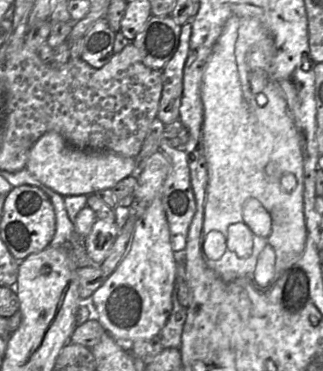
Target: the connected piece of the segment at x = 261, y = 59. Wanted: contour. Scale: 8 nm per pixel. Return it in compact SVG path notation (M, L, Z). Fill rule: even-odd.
M231 16L225 23L219 37L218 37L219 40L217 40L217 45L218 45L218 48L219 48L219 45L227 45L227 48L235 48L235 55L232 56L232 59L231 58L227 58L227 56L217 56L217 53L218 50L217 49L217 46L213 48L212 52L211 52L211 55L210 55L210 58L209 58L209 62L207 64L207 67L206 67L206 70L204 72L204 76L203 76L203 82L202 82L202 103L203 103L203 108L204 108L204 121L203 121L203 140L204 140L204 145L205 145L205 155L206 155L206 160L207 160L207 165L208 165L208 184L207 184L207 198L205 200L205 206L204 206L204 222L203 222L203 235L207 236L209 232L211 231L218 231L220 233L223 234L223 236L227 236L227 231L228 231L228 227L231 225L231 224L235 224L235 223L245 223L248 227L250 227L244 220L244 216L243 216L243 207L244 207L244 204L245 202L249 199L249 198L255 198L257 199L262 205L263 207L269 212L271 213L272 209L274 206L282 206L283 210L286 211L287 213L287 221L285 224L278 224L278 223L275 223L275 222L272 222L272 230L271 230L271 233L269 236L267 237L262 237L262 236L259 236L259 235L256 235L256 234L253 234L253 250L252 250L252 253L251 255L248 257L248 258L240 258L238 257L234 252L232 252L229 248L226 247L225 249L225 252L224 254L219 258L219 259L214 259L212 260L211 258L209 258L206 253L205 253L205 248L204 248L204 245L202 247L203 249L203 252L205 254L205 260L206 260L206 263L208 264L209 268L219 277L221 278L222 280L224 280L225 282L235 282L238 278L250 278L254 283L254 273L255 273L255 270L256 270L256 266L257 266L257 263L258 263L258 259L259 259L259 255L261 254L261 252L264 250L264 248L266 246L271 246L272 249L274 250L274 253L275 253L275 264L274 264L274 271L273 271L273 274L274 274L274 280L278 279L282 274L283 272L289 267L291 266L293 263L295 263L300 257L301 255L303 254L303 251L304 251L304 248L305 248L305 241L306 241L306 226L305 226L305 218L304 218L304 182L302 181L302 175L304 175L304 165L303 165L303 157L302 157L302 152L301 152L301 147L300 147L300 138L299 138L299 134L297 132L297 129L296 129L296 126L294 124L294 121L293 119L291 119L290 115L289 115L289 109L288 109L288 104L287 104L287 99L286 99L286 93L283 89L283 86L279 85L278 82L275 80L274 76L273 76L273 60L274 58L276 57L276 49L275 49L275 45L273 43L273 40L271 38L271 36L269 35L268 31L262 27L262 25L260 24L260 22L254 18L254 17L243 17L243 18L239 18L237 16ZM267 162L275 162L277 163L277 165L279 166L279 169L280 171L282 172L282 175L285 174L285 173L291 173L295 176L296 180L297 180L297 184L296 184L296 187L294 190L292 190L291 192L285 192L283 190L283 185L281 184L280 180L281 178L271 178L269 177L266 173L265 173L265 166L267 164Z

